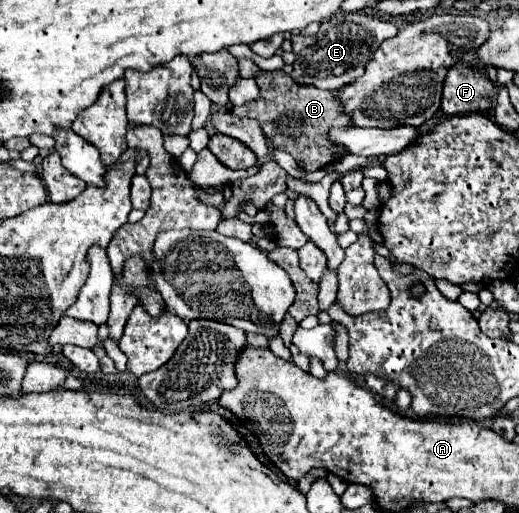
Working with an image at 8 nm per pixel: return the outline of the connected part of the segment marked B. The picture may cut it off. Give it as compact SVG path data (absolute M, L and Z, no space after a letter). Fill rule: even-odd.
M282 69L260 73L256 83L260 87L258 101L232 107L236 117L256 119L272 147L288 151L308 171L328 167L336 159L344 157L344 149L336 149L336 145L328 141L328 129L348 129L348 117L344 117L340 113L340 105L336 105L336 91L316 89L314 85L300 85L292 81L292 77Z

